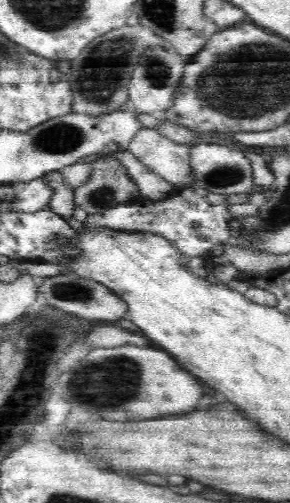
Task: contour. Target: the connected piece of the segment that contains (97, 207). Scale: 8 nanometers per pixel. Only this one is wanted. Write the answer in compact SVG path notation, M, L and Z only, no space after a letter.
M108 153L104 158L100 156L96 161L90 162L93 168L92 175L86 180L85 184L74 189L75 206L84 210L88 215L100 214L116 205L122 205L130 200L142 199L138 186L127 176L127 170L114 159L114 154L116 153Z

